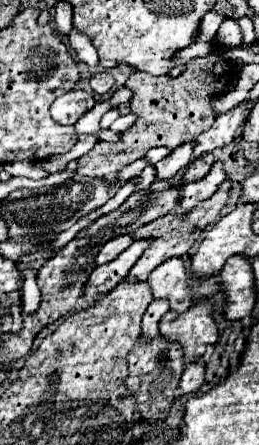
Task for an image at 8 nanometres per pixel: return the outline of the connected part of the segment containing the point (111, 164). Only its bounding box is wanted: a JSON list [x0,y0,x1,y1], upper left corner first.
[78,51,238,181]

